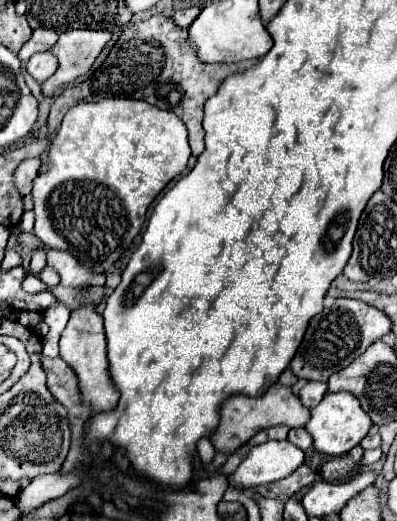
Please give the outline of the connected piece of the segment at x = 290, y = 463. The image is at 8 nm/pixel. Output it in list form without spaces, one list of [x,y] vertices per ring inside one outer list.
[[[268,441],[252,447],[248,457],[240,463],[232,475],[232,483],[238,489],[258,487],[292,475],[304,463],[304,453],[288,441]]]

